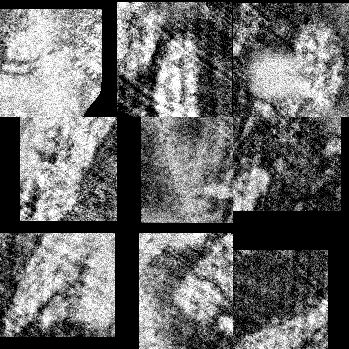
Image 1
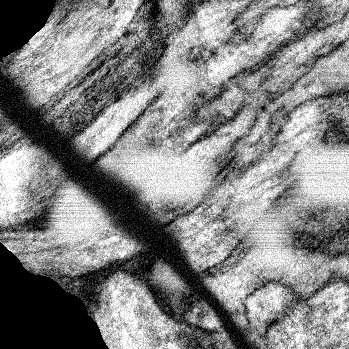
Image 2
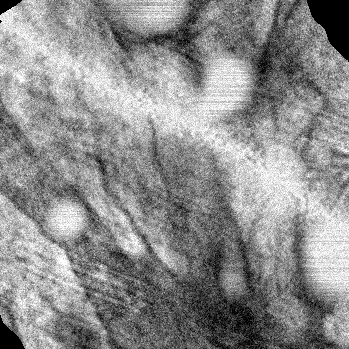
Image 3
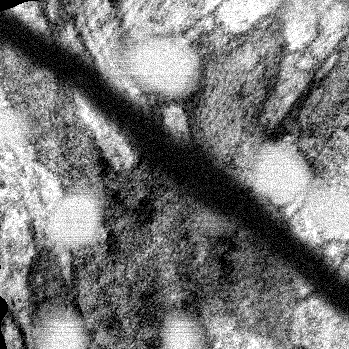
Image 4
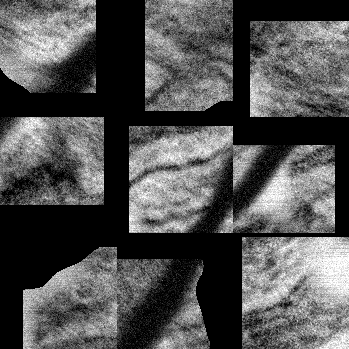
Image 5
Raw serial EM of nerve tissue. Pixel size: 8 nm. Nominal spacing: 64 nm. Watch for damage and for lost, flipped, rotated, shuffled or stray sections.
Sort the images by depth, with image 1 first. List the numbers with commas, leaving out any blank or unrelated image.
1, 4, 3, 5, 2

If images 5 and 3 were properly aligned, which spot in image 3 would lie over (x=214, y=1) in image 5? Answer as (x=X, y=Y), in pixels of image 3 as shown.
(x=218, y=34)

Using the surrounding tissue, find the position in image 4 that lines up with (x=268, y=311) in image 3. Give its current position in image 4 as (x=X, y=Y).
(x=251, y=282)

